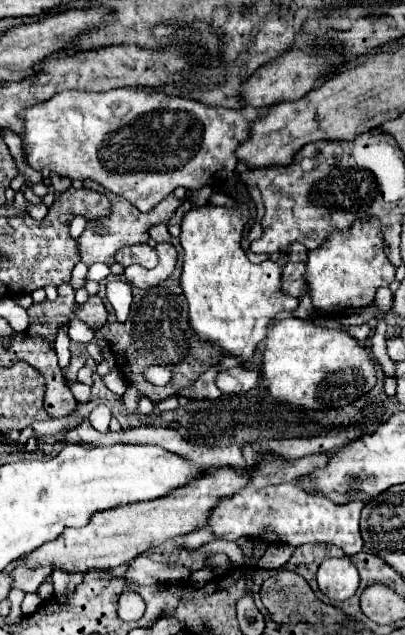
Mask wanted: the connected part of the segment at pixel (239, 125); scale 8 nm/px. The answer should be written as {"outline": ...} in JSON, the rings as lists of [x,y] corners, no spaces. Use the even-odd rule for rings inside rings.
{"outline":[[[118,88],[118,90],[108,90],[108,92],[82,92],[82,90],[64,90],[60,94],[56,94],[54,98],[28,106],[24,110],[24,154],[26,154],[26,162],[34,168],[34,170],[50,170],[56,172],[60,176],[66,176],[70,180],[94,180],[98,184],[102,184],[106,190],[124,196],[128,202],[132,202],[138,210],[148,212],[152,210],[162,198],[166,198],[168,194],[172,194],[174,188],[184,186],[186,190],[194,190],[194,188],[202,188],[202,186],[216,186],[222,184],[228,176],[236,174],[236,156],[234,150],[240,142],[244,142],[248,138],[248,130],[250,128],[250,120],[246,120],[242,116],[242,112],[238,110],[228,110],[228,108],[210,108],[204,106],[196,100],[188,100],[188,98],[180,98],[180,96],[168,96],[162,92],[150,92],[150,90],[136,90],[136,88]]]}

